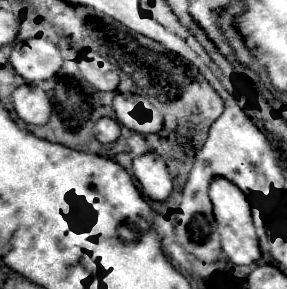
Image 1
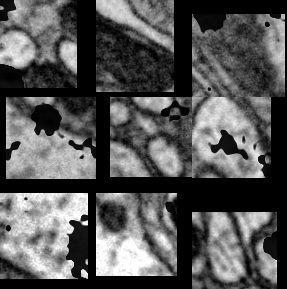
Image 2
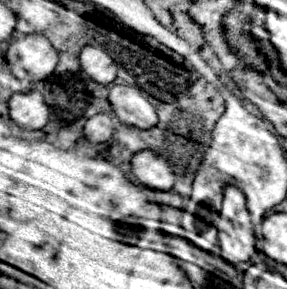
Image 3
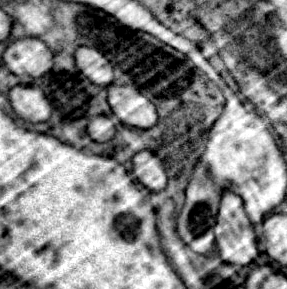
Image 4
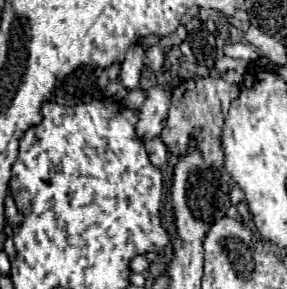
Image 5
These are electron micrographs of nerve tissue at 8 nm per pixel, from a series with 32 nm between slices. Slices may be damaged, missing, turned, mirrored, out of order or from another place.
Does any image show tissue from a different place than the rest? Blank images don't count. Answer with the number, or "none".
5

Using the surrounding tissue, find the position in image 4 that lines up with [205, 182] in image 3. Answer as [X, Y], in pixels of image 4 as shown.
[198, 187]

